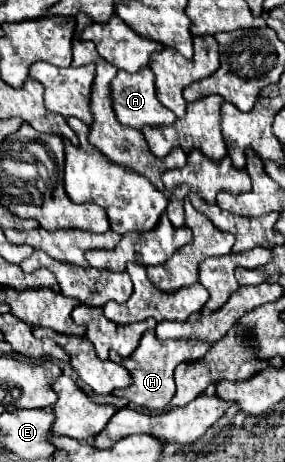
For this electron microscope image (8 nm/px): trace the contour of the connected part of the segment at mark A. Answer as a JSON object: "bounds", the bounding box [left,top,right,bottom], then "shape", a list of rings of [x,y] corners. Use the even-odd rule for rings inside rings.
{"bounds":[110,68,174,128],"shape":[[[142,68],[134,74],[120,70],[116,74],[116,78],[110,82],[110,98],[112,98],[112,108],[114,114],[118,118],[120,124],[130,126],[130,128],[142,128],[144,124],[172,124],[174,122],[174,114],[160,104],[160,100],[156,98],[156,88],[154,88],[154,74],[150,68]]]}

